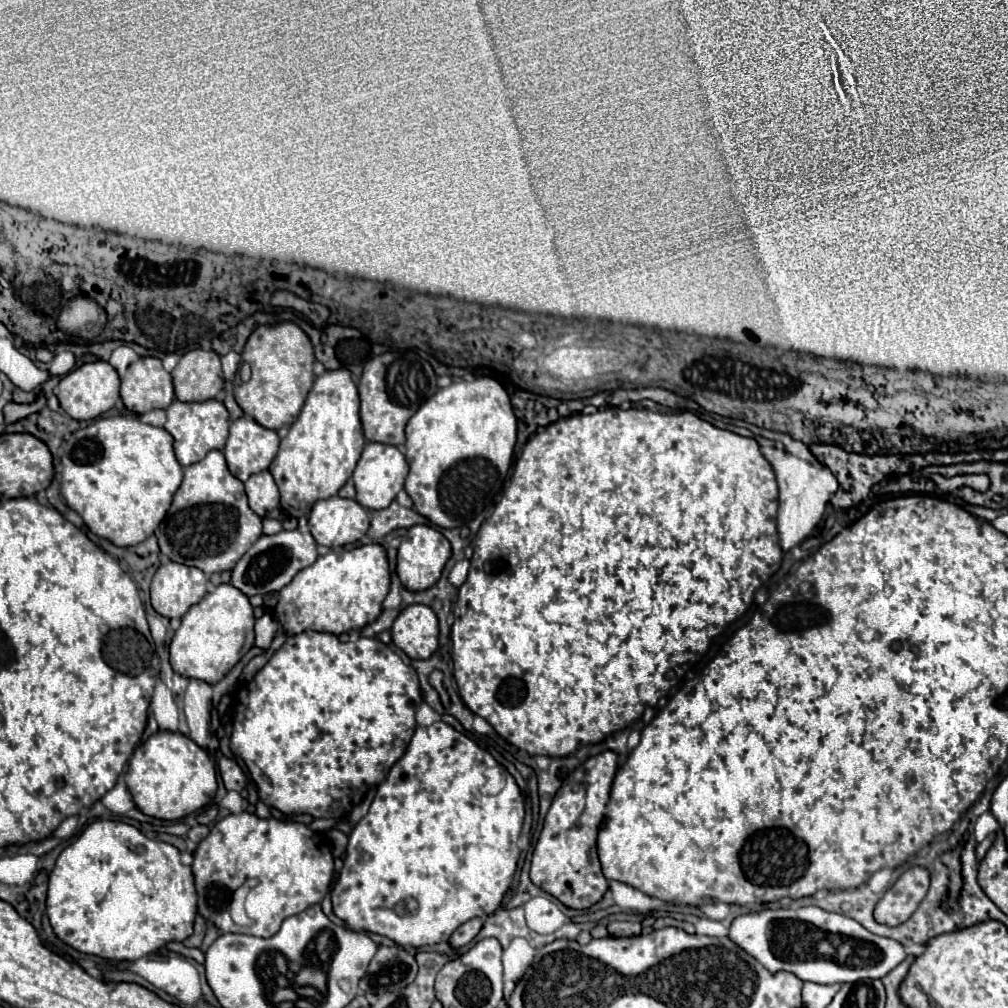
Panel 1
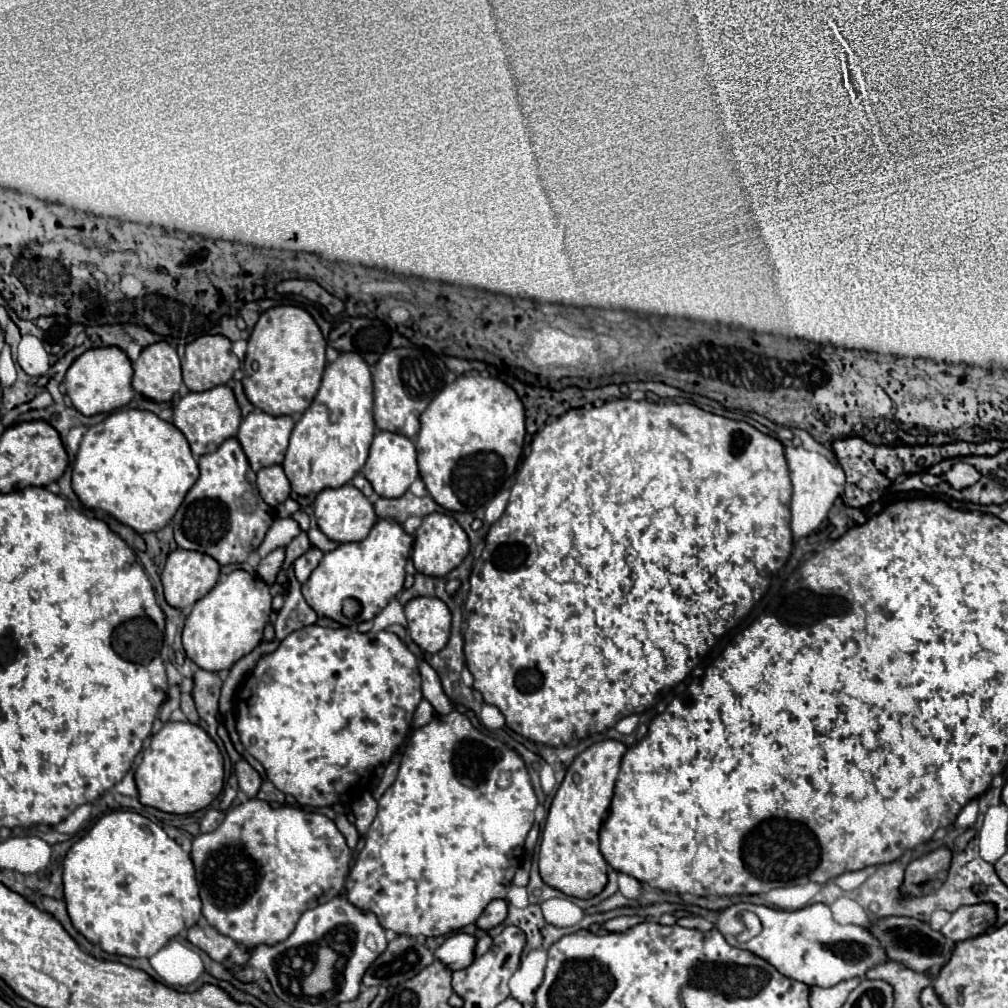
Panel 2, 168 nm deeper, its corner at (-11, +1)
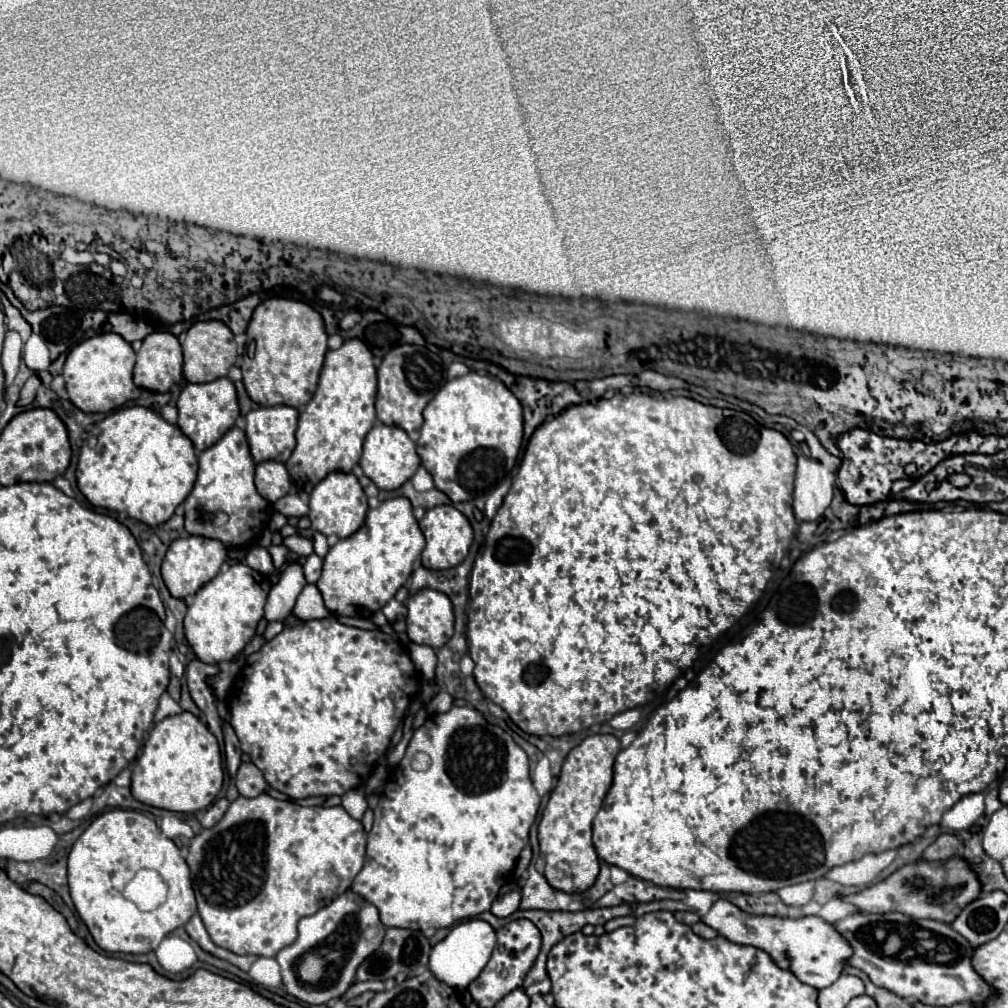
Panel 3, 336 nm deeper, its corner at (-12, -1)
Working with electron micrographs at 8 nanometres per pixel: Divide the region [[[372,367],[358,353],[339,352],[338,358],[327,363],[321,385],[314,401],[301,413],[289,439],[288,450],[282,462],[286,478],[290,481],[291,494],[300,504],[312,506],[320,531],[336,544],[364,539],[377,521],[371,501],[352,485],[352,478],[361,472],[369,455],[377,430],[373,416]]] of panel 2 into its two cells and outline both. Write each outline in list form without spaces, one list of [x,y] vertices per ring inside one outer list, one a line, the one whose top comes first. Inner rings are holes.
[[[339,352],[338,358],[327,363],[322,376],[321,385],[316,392],[314,401],[306,411],[301,413],[299,421],[295,423],[289,439],[288,450],[282,462],[286,478],[290,481],[291,494],[300,504],[313,506],[313,501],[322,489],[331,487],[336,489],[361,472],[369,455],[377,430],[373,416],[373,380],[372,367],[358,353]]]
[[[352,482],[336,489],[331,487],[322,489],[313,501],[312,507],[318,528],[336,544],[356,542],[366,538],[370,533],[370,528],[377,521],[373,504],[352,485]]]

